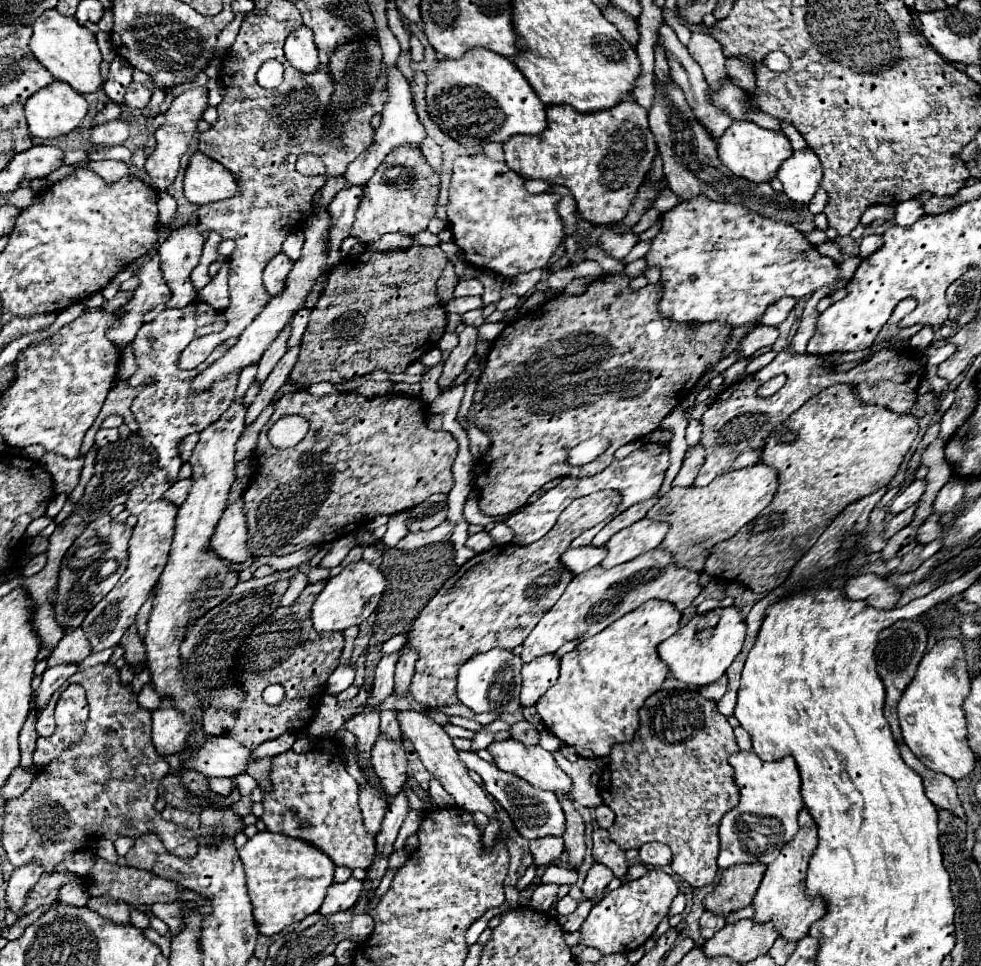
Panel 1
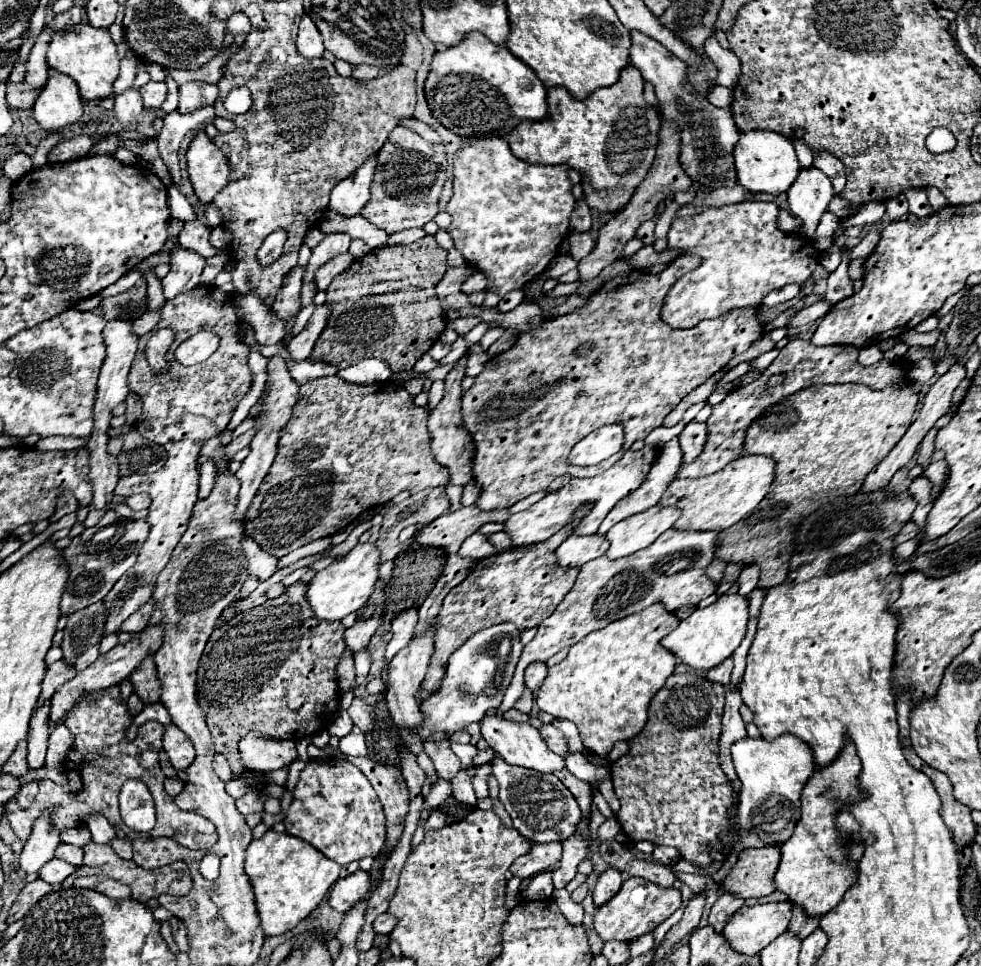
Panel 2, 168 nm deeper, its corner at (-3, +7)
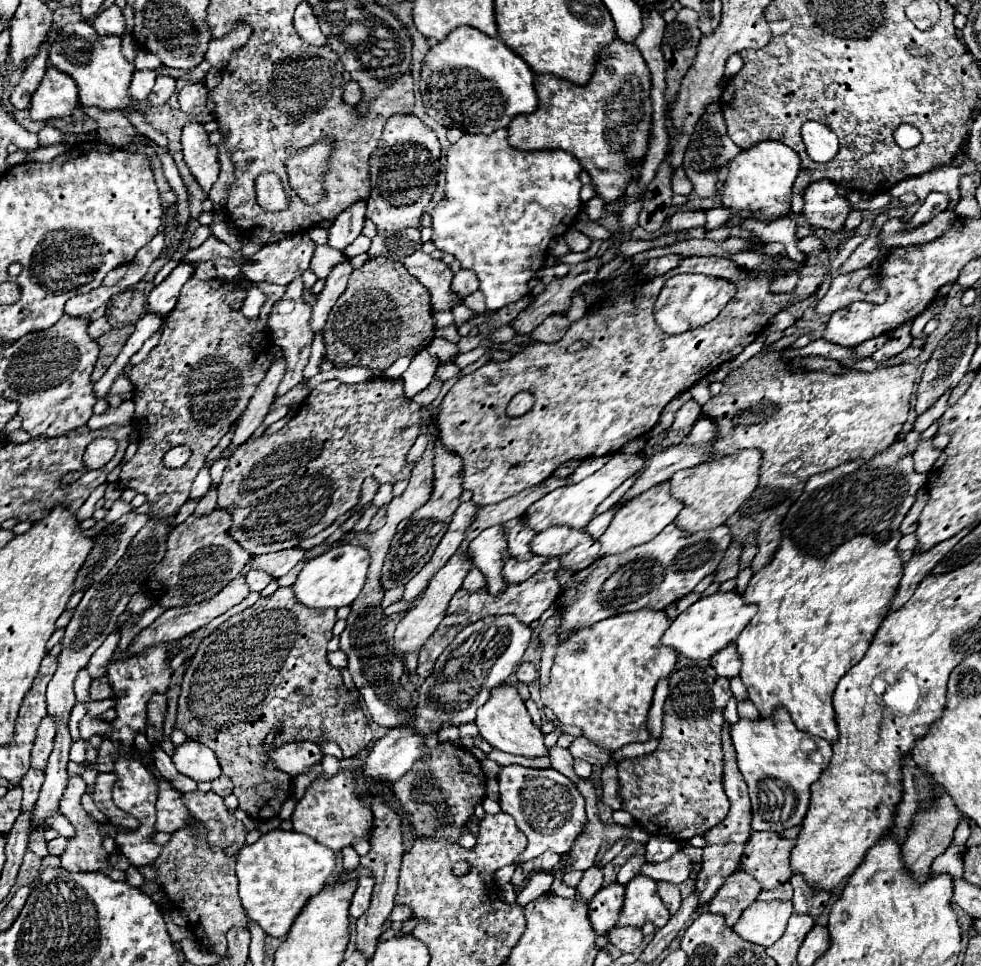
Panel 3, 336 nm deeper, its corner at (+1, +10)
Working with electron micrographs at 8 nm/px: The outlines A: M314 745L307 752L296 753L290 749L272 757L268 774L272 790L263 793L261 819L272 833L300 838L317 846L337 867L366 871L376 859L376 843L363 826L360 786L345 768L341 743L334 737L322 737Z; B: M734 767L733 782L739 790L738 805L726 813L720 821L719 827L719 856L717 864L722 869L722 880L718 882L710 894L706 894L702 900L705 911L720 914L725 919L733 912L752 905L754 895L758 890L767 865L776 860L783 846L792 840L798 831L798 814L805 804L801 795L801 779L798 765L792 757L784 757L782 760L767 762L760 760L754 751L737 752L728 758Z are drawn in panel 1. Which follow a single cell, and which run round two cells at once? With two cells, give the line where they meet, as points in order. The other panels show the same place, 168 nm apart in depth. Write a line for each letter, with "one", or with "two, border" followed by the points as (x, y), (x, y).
A: one
B: two, border (766, 865), (756, 862), (742, 863), (727, 867), (723, 871)

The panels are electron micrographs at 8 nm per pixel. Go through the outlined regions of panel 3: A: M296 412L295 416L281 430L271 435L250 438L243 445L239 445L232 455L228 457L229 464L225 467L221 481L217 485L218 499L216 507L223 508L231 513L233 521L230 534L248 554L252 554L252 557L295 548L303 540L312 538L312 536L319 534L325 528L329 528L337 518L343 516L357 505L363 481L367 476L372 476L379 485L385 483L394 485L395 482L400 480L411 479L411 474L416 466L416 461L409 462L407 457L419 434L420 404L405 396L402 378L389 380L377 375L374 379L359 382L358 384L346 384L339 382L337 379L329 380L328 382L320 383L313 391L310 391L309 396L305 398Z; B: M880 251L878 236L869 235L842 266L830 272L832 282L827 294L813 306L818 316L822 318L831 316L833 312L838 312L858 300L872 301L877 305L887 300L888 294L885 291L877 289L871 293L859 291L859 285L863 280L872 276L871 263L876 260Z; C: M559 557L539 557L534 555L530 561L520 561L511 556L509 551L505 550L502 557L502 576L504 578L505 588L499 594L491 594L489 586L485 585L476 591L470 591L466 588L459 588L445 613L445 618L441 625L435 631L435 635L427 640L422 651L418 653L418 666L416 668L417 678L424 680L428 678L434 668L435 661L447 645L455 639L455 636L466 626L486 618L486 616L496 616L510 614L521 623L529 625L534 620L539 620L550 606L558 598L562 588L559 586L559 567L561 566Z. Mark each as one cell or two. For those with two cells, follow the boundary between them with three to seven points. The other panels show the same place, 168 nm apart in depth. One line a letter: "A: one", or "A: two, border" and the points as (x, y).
A: one
B: two, border (870, 265), (836, 273), (832, 277)
C: two, border (546, 557), (538, 568), (523, 581), (506, 583)

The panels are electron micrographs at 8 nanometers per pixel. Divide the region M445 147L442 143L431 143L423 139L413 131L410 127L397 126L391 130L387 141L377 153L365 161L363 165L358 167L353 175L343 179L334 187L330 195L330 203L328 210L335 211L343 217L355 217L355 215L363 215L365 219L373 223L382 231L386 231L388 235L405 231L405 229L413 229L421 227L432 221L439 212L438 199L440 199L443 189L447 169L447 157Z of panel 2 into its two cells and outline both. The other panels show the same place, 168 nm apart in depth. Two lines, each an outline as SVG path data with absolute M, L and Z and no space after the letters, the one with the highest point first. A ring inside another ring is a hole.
M397 126L376 156L376 169L371 182L371 200L360 213L388 235L421 227L439 212L438 199L443 189L447 157L442 143L423 139L410 127Z
M372 156L358 167L353 175L339 182L330 195L328 210L335 211L343 217L360 215L372 197L370 187L375 169L376 156Z

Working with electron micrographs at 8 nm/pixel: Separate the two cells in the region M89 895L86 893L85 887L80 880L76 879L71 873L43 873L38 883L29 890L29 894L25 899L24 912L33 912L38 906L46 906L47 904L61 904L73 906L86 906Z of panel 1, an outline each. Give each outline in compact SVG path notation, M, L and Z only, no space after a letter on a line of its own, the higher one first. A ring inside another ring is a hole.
M43 873L38 883L29 890L29 894L25 899L24 912L33 912L38 906L46 906L47 904L55 905L58 902L60 888L63 888L71 881L76 880L74 874L71 873Z
M76 879L71 883L60 888L58 902L73 906L86 906L89 900L89 895L86 893L85 887L80 880Z

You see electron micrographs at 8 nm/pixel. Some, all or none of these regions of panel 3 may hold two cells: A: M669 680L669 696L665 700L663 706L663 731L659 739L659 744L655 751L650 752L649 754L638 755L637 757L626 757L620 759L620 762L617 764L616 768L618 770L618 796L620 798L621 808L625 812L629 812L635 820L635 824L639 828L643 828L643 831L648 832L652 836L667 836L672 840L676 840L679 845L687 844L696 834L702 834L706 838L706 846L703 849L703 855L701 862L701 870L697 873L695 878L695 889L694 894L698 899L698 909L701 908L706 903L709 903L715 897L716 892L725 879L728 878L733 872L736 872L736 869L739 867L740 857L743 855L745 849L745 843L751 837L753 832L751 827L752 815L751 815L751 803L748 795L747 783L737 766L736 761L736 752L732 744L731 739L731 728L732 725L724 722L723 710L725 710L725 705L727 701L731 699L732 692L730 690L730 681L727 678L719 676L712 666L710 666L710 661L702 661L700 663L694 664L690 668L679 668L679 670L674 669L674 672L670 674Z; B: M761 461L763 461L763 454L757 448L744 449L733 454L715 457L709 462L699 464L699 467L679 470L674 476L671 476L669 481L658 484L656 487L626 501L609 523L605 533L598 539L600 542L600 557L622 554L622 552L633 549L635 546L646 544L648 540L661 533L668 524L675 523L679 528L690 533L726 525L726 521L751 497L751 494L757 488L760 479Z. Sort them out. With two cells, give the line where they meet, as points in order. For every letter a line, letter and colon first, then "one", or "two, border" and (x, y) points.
A: two, border (724, 722), (720, 734), (720, 778), (729, 807), (724, 817), (703, 834)
B: two, border (668, 481), (668, 491), (682, 503), (682, 507), (674, 518), (674, 522)

